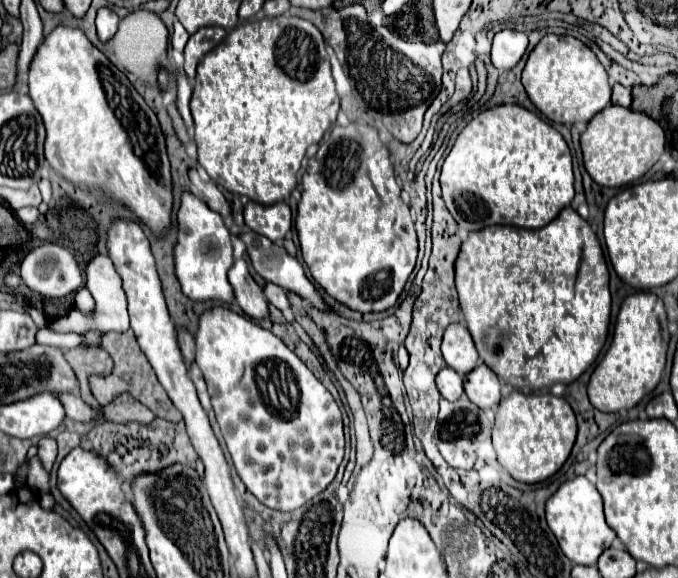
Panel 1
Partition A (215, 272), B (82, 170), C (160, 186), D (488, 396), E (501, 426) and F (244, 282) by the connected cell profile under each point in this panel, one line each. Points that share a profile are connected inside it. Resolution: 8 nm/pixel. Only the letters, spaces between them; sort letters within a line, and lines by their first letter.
A
B C
D
E
F

